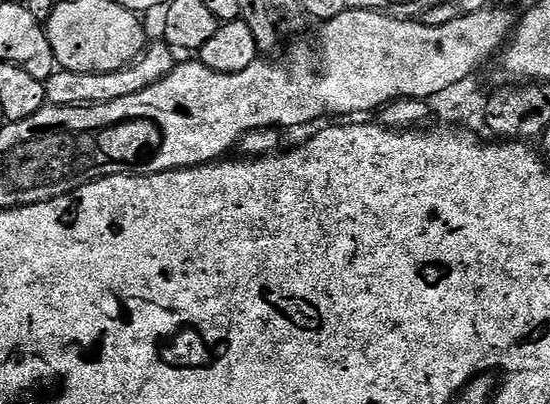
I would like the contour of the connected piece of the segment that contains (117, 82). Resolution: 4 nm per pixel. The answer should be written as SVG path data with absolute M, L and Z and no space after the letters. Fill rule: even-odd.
M152 41L144 49L142 55L129 66L122 66L113 72L69 72L62 68L56 69L53 76L45 83L47 87L47 101L52 106L96 106L109 104L113 100L121 100L121 96L133 96L133 92L141 92L157 80L161 80L173 72L177 65L177 54L166 41ZM176 57L176 58L175 58Z

